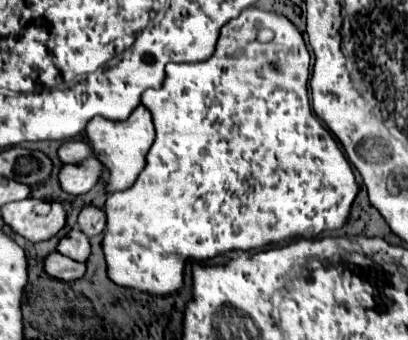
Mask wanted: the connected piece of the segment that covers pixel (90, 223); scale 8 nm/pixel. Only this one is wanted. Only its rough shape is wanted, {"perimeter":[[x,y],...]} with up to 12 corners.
{"perimeter":[[96,205],[80,211],[78,225],[88,237],[106,229],[106,213]]}

